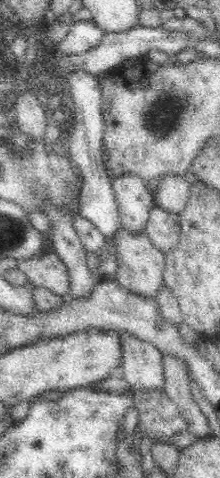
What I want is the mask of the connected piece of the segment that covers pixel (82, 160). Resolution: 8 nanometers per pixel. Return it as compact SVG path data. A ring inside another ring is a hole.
M86 70L70 71L66 80L72 94L74 126L72 134L65 134L65 144L70 162L81 175L82 186L79 190L78 212L104 236L112 237L121 228L120 216L118 215L117 203L113 193L112 176L107 173L103 155L103 139L105 134L105 121L102 115L102 94L97 76Z

